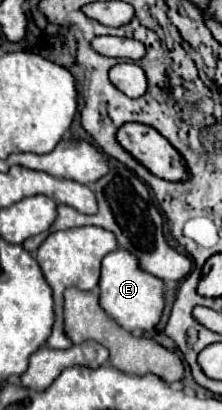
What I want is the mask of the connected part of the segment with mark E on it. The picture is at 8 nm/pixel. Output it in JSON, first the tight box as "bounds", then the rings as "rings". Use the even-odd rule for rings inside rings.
{"bounds":[99,249,163,337],"rings":[[[125,249],[111,251],[101,263],[101,279],[99,279],[99,305],[103,311],[125,331],[141,337],[145,332],[151,331],[163,313],[163,283],[161,279],[141,271],[137,267],[137,257]]]}

